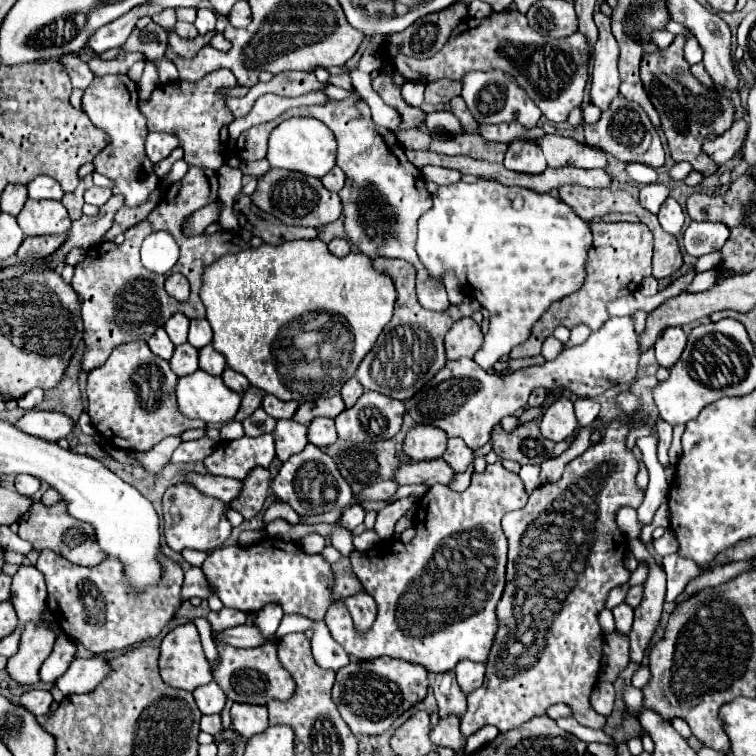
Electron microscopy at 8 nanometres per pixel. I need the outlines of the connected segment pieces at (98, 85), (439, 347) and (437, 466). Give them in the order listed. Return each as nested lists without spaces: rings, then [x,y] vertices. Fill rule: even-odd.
[[[98,76],[86,88],[82,96],[82,112],[90,118],[96,128],[102,128],[110,134],[110,144],[94,158],[96,172],[114,178],[114,194],[126,196],[126,206],[140,206],[148,200],[148,196],[158,186],[158,178],[154,176],[154,166],[148,162],[144,154],[144,138],[148,134],[146,118],[138,112],[138,98],[134,86],[126,86],[122,76]]]
[[[376,258],[374,260],[374,266],[378,270],[384,270],[392,276],[394,284],[396,284],[396,290],[398,290],[398,300],[396,300],[396,310],[394,310],[394,316],[392,320],[388,322],[388,326],[382,330],[376,346],[366,354],[366,358],[360,362],[358,370],[356,370],[356,378],[358,382],[364,386],[364,390],[374,390],[374,392],[380,392],[380,394],[386,394],[390,398],[396,398],[396,400],[410,400],[428,380],[434,378],[434,374],[446,364],[446,354],[444,354],[444,334],[450,330],[450,326],[464,318],[464,316],[470,316],[474,310],[480,310],[480,302],[476,302],[474,298],[464,298],[460,304],[452,304],[450,306],[450,316],[444,314],[444,312],[430,312],[426,308],[422,308],[418,304],[418,298],[416,298],[416,290],[414,290],[414,280],[416,280],[416,270],[412,264],[408,264],[406,260],[394,260],[394,258]],[[400,338],[408,338],[408,354],[404,354],[404,348],[402,352],[398,350],[396,354],[396,348],[400,348]]]
[[[438,458],[438,460],[428,460],[428,462],[408,462],[400,466],[394,474],[394,482],[398,486],[404,484],[424,484],[424,486],[434,486],[434,484],[448,484],[452,480],[452,470],[448,470],[448,464]]]

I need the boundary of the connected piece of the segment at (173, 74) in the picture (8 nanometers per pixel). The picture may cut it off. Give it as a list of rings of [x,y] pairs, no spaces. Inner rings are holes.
[[[162,56],[160,60],[146,58],[146,62],[152,62],[158,68],[158,76],[160,76],[160,82],[162,84],[168,84],[168,82],[176,82],[178,80],[178,70],[176,70],[176,66],[172,66],[174,62],[168,56]]]

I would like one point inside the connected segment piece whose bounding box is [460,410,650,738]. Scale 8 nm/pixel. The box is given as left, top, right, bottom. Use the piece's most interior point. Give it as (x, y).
(561, 562)

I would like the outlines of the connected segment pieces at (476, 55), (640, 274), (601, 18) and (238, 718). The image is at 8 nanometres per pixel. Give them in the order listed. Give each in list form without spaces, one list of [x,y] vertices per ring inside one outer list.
[[[518,10],[492,12],[490,16],[476,20],[466,18],[452,32],[450,40],[434,58],[406,58],[394,46],[388,46],[386,56],[394,68],[408,76],[408,80],[434,82],[440,78],[460,80],[468,70],[504,70],[526,90],[536,102],[542,114],[550,122],[566,122],[568,114],[582,104],[584,86],[588,80],[590,46],[584,34],[576,32],[568,38],[548,38],[534,32],[524,14]]]
[[[590,222],[590,230],[594,234],[594,244],[592,244],[592,250],[588,252],[588,278],[584,282],[584,288],[580,288],[580,292],[572,296],[566,296],[554,302],[544,312],[544,316],[532,326],[530,338],[524,340],[520,346],[516,346],[510,352],[510,358],[538,356],[542,342],[560,324],[566,328],[574,328],[584,322],[592,330],[598,330],[608,320],[606,304],[628,294],[628,288],[638,288],[642,278],[650,276],[652,272],[652,232],[644,224]]]
[[[602,12],[594,14],[594,22],[598,26],[598,42],[594,44],[594,70],[592,70],[592,102],[600,108],[606,110],[608,102],[618,94],[620,86],[620,76],[616,68],[618,60],[618,44],[616,38],[610,30],[610,18],[604,16]]]
[[[234,704],[232,706],[232,726],[246,740],[264,732],[268,728],[268,710],[262,706]]]

